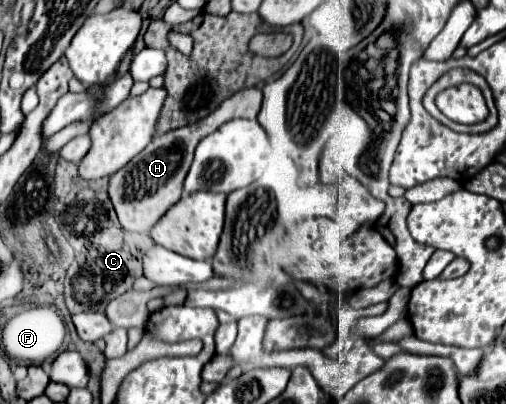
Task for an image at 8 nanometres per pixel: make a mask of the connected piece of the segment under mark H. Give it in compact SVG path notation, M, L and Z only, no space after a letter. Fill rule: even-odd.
M259 88L241 90L233 94L231 98L227 98L217 110L213 110L213 114L209 114L201 122L155 136L151 144L141 154L137 154L137 158L133 158L133 162L129 162L117 174L111 176L109 196L111 196L111 202L115 206L121 226L125 226L125 230L149 232L155 226L155 222L181 198L183 180L191 166L195 146L205 136L209 136L211 132L215 132L219 126L223 126L225 122L233 118L257 118L261 100L263 100L263 92Z

